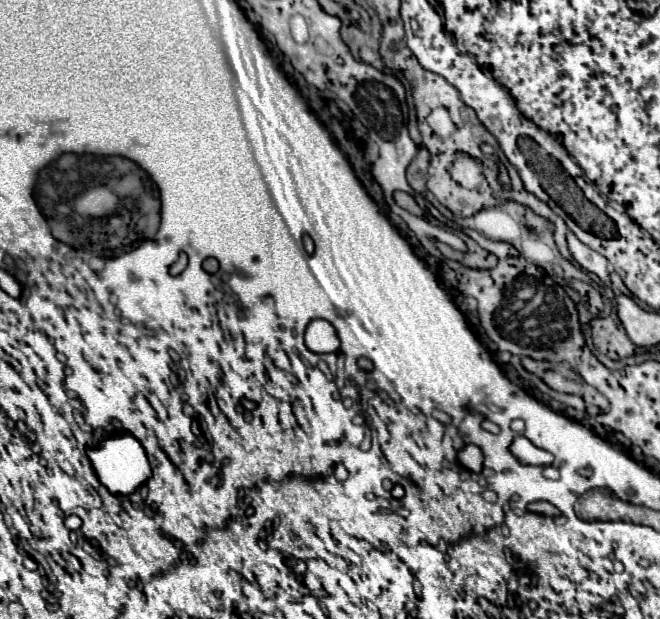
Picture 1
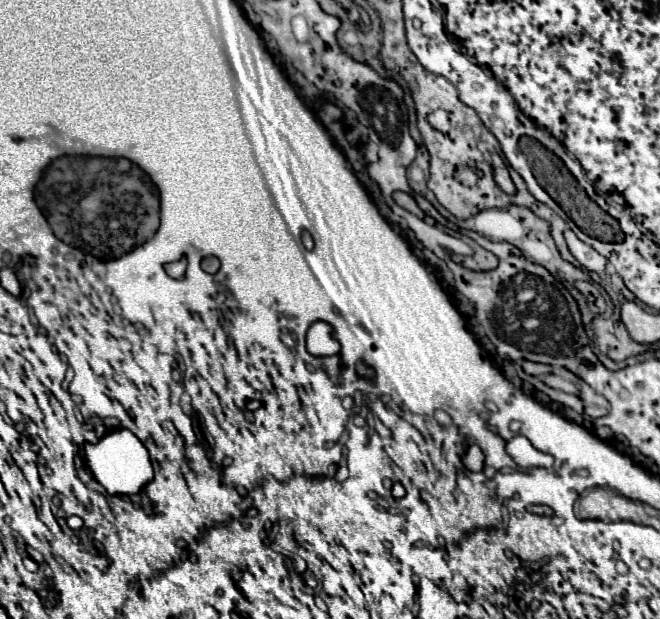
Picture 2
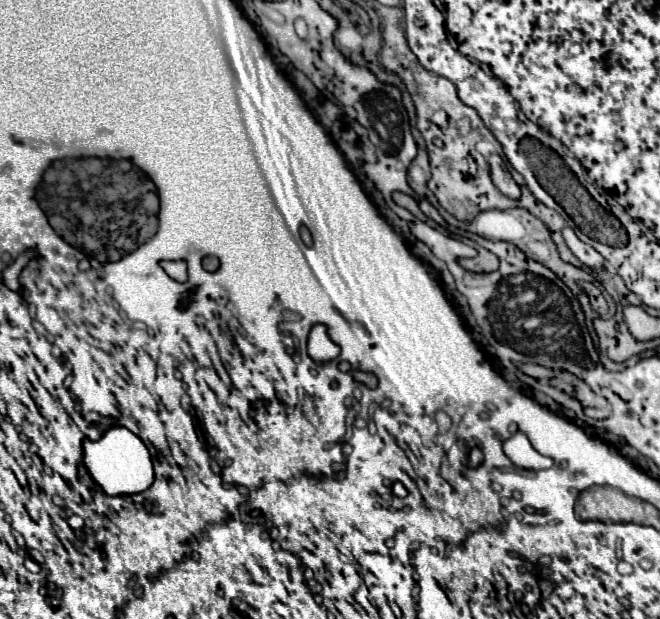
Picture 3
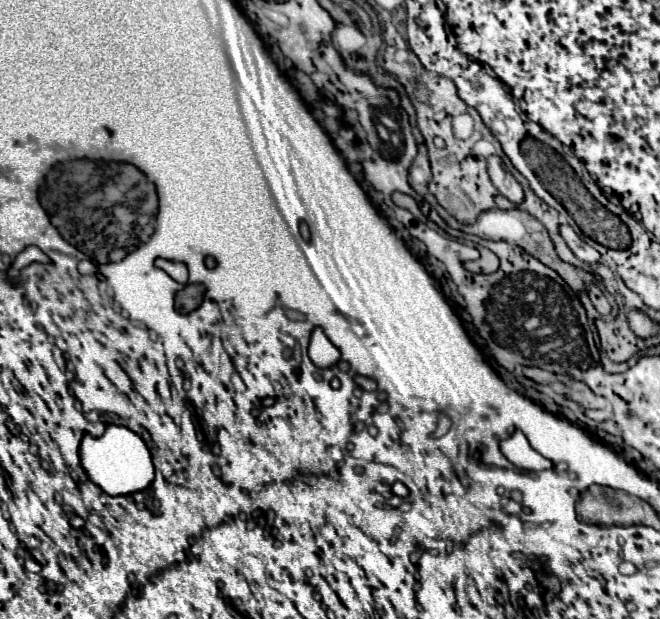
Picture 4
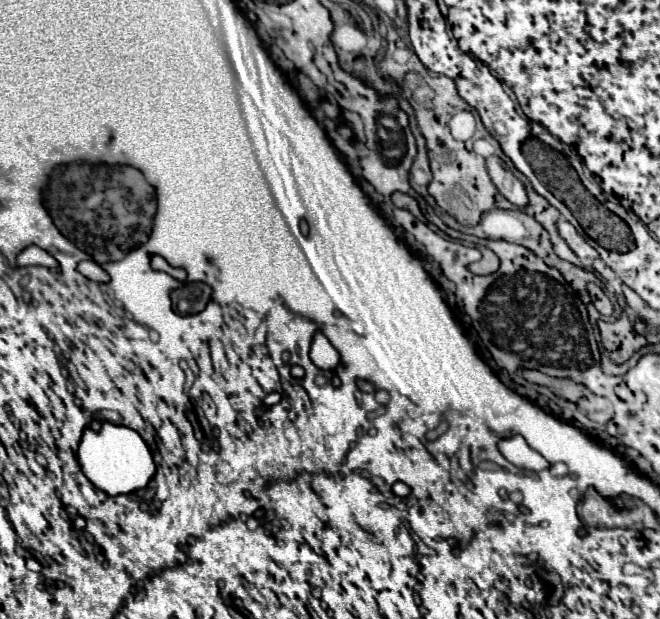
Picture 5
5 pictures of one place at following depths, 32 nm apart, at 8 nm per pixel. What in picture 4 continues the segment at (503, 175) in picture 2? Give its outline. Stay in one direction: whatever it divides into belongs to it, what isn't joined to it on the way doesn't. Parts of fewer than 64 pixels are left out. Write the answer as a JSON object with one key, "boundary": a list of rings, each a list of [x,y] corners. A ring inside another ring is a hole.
{"boundary":[[[490,156],[488,158],[488,174],[492,184],[514,204],[520,204],[524,194],[522,194],[522,186],[514,180],[514,176],[506,170],[504,162],[500,156]]]}

